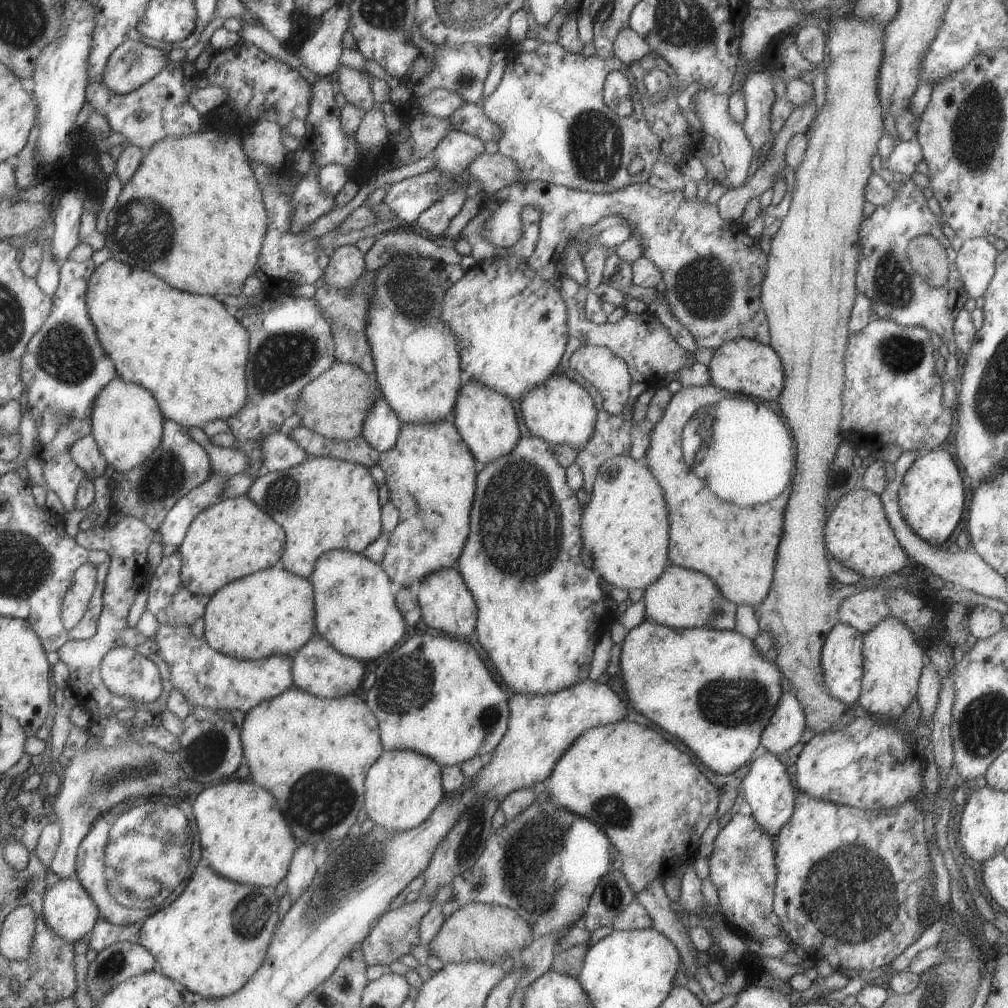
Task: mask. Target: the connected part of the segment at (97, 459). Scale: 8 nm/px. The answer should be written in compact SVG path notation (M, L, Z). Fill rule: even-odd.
M92 434L80 438L71 448L72 460L89 479L96 479L104 475L109 468L108 462L102 456L98 444Z

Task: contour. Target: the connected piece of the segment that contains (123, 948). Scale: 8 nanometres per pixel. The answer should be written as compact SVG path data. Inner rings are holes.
M120 941L98 952L86 976L86 992L93 1006L112 988L132 976L159 970L156 958L140 943Z

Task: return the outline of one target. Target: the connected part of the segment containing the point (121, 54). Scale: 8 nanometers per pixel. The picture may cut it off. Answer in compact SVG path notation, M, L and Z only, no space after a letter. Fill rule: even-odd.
M127 41L112 52L104 68L102 84L112 94L129 94L153 80L166 64L169 61L164 50Z

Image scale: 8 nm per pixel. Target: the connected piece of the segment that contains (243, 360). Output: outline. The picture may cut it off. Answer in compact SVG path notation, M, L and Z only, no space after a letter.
M106 260L101 266L94 270L92 277L88 282L87 291L87 308L88 315L98 332L100 344L104 351L112 358L119 377L126 382L132 382L144 386L154 398L165 419L172 420L176 424L180 424L184 429L190 427L203 428L209 422L216 420L229 421L232 416L238 416L245 407L246 398L248 398L248 382L246 382L246 364L249 358L249 337L246 328L228 312L228 307L221 299L205 296L188 294L188 292L180 292L176 288L172 288L170 284L166 284L164 280L156 278L156 274L142 270L141 268L130 268L124 262L118 260Z

